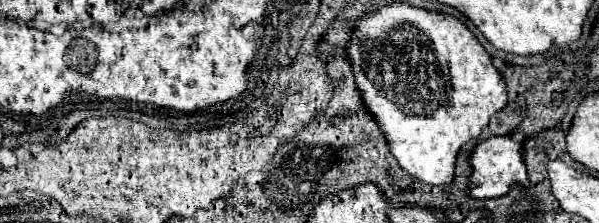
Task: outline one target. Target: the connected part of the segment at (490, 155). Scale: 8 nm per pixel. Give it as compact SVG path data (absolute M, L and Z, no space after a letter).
M510 135L504 137L490 137L482 143L476 145L472 151L470 165L474 169L472 179L470 179L470 195L476 199L492 199L492 197L502 197L510 191L514 183L520 187L530 187L528 179L528 169L524 163L524 145L520 141L514 141Z

